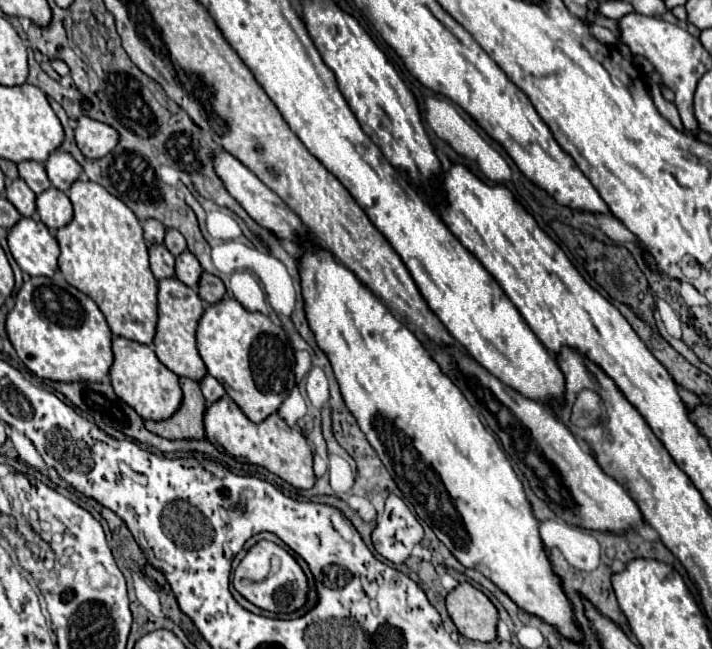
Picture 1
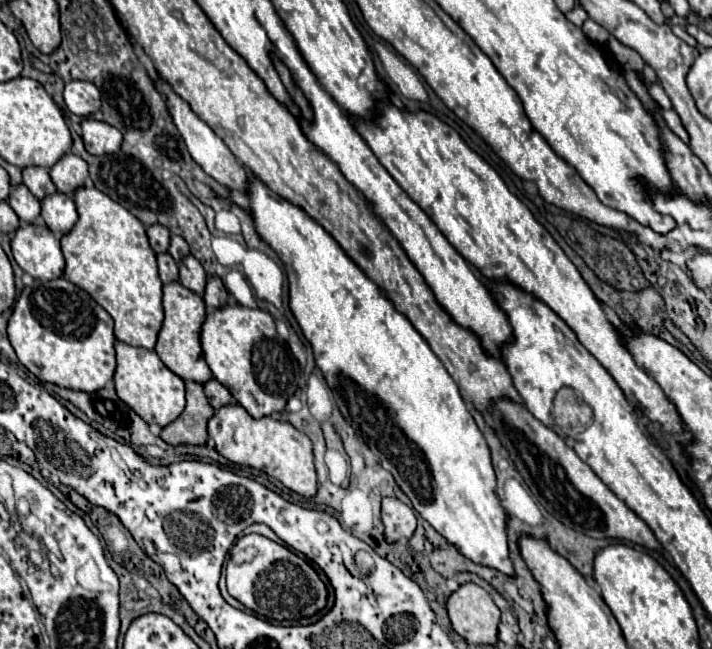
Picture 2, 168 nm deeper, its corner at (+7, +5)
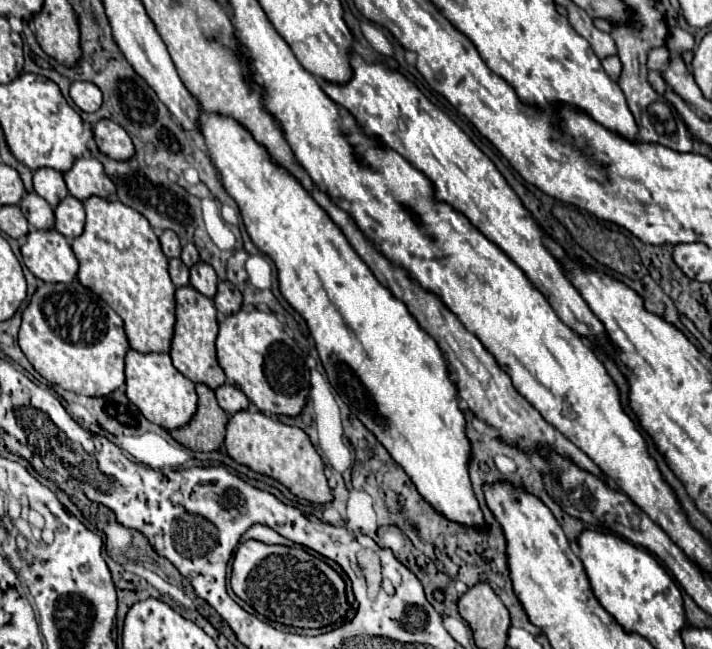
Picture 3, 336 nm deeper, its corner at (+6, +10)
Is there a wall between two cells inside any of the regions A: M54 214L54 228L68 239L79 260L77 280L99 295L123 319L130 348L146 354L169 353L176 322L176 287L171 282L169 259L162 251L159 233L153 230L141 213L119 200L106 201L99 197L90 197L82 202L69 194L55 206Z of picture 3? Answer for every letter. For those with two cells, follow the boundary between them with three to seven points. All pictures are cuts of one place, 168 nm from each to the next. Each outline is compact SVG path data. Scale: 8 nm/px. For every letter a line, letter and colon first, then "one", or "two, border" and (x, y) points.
A: two, border (84, 202), (84, 229), (70, 242)

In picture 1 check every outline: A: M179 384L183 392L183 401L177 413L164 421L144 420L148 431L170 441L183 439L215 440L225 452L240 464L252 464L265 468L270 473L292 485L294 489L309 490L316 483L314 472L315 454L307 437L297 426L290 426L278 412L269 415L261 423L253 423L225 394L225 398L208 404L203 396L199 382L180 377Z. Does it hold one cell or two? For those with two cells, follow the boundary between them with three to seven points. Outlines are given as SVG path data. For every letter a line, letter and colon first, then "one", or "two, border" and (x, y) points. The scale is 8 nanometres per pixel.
A: two, border (208, 404), (203, 416), (203, 427), (206, 437)

